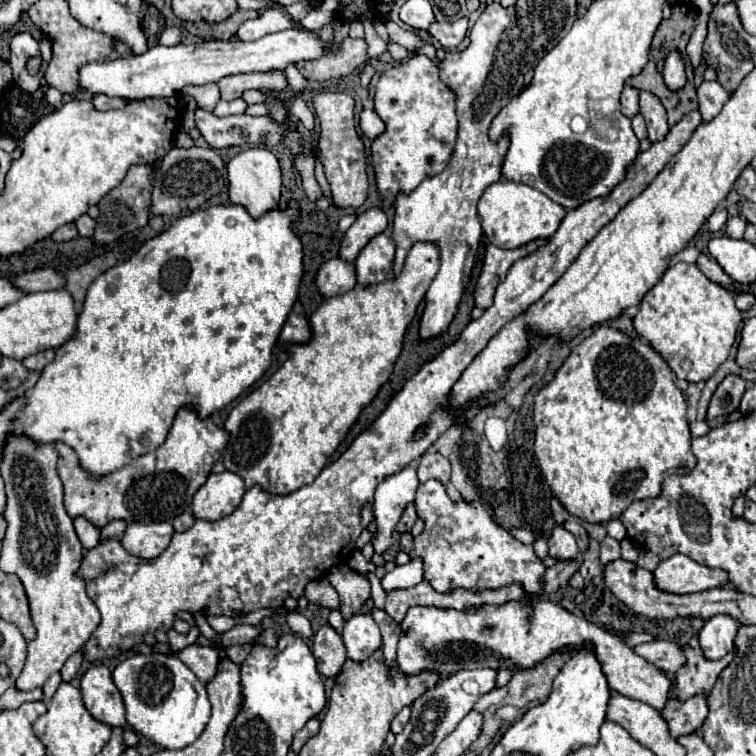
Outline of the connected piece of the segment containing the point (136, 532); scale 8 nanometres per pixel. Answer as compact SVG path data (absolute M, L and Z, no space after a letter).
M131 522L121 538L121 544L131 556L151 560L157 558L157 554L165 552L165 546L169 546L173 534L175 530L169 522L155 522L155 524Z

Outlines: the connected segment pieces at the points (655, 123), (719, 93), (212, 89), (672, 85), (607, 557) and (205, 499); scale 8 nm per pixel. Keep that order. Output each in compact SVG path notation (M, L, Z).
M641 92L641 100L639 100L639 106L641 106L641 116L645 118L645 124L647 124L647 132L649 132L649 140L651 142L659 142L665 138L669 126L667 126L667 114L665 114L665 108L661 106L659 98L655 94L649 94L649 92Z
M703 80L701 86L697 88L697 96L699 96L699 112L703 116L703 122L713 120L721 112L723 104L729 100L729 92L717 80L713 82Z
M205 84L205 86L185 86L183 94L189 94L195 98L197 106L211 112L219 100L219 88L217 84Z
M679 50L669 52L669 56L665 60L665 68L663 68L663 78L665 78L665 84L669 86L669 90L681 90L681 86L687 84L685 62L683 62Z
M607 536L603 542L601 542L601 564L607 566L609 562L615 562L621 558L621 548L619 548L619 542L611 536Z
M225 470L221 474L209 474L207 482L193 496L191 510L195 518L203 520L219 520L241 504L247 486L241 476Z

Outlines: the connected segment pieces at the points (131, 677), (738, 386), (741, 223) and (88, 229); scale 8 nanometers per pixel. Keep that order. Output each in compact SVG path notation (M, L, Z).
M133 654L113 670L113 682L123 696L127 724L161 748L177 750L189 746L209 722L211 704L205 684L177 656Z
M727 376L715 390L711 404L709 404L709 412L707 412L707 420L713 420L717 416L727 416L731 412L735 412L739 408L741 396L747 388L747 382L739 376Z
M729 216L725 224L725 234L729 238L743 238L745 226L747 226L747 220L743 216Z
M83 214L81 218L75 220L75 226L77 226L79 236L91 236L93 234L93 228L95 228L95 220L89 218L87 214Z

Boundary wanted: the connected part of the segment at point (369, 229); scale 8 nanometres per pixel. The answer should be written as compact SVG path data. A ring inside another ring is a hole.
M369 208L367 212L359 214L353 226L345 232L339 256L347 262L353 262L361 252L361 248L365 248L365 244L373 236L381 234L385 228L387 228L387 214L383 212L383 208Z

